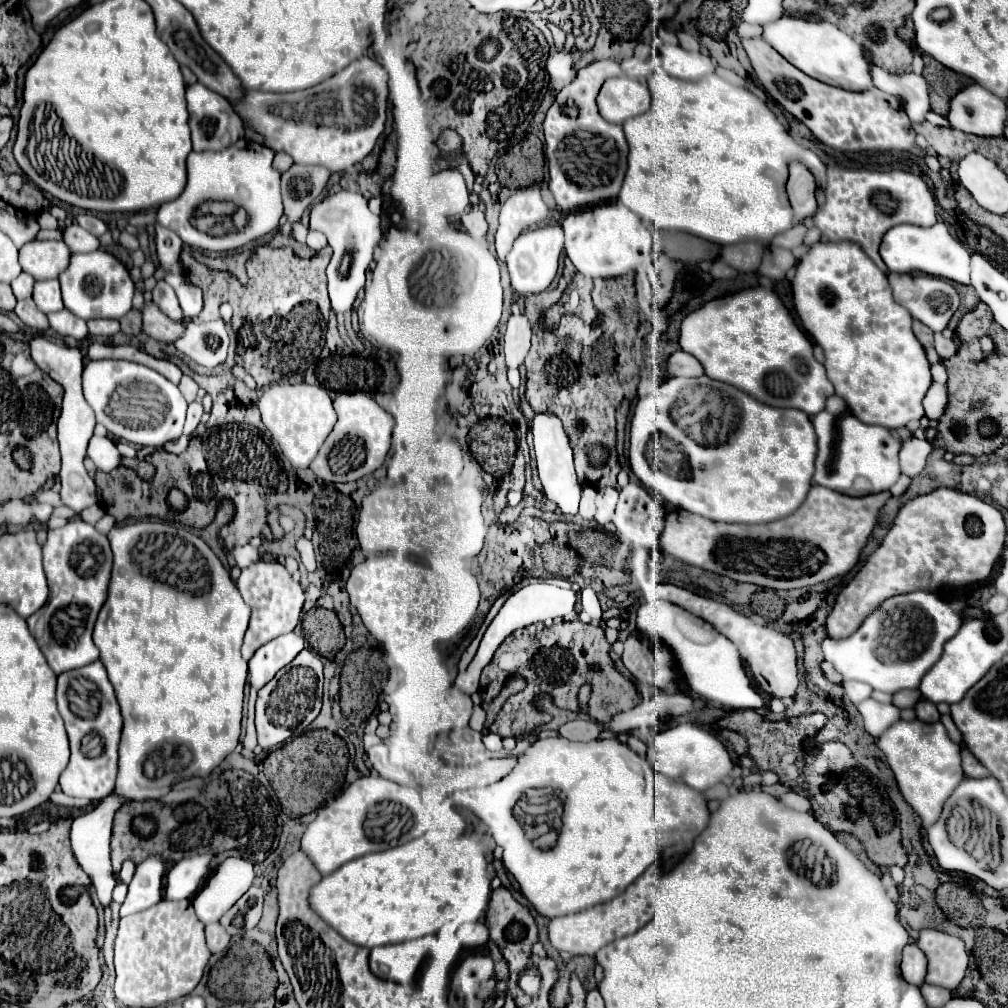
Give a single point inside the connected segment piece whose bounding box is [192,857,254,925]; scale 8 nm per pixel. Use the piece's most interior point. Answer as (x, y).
(233, 878)

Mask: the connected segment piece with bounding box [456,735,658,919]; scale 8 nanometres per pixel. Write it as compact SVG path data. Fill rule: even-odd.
M560 735L538 739L522 753L508 777L482 789L458 793L456 801L472 809L486 823L496 843L502 845L504 867L520 883L522 895L548 919L580 913L614 899L626 891L658 855L658 839L652 823L652 765L618 739L598 739L592 743L574 743ZM540 787L554 787L566 795L558 843L548 851L532 847L512 815L522 791Z

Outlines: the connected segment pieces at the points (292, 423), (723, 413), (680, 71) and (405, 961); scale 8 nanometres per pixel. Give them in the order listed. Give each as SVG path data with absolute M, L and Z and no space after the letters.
M270 385L264 395L258 401L262 421L272 433L272 437L278 441L282 453L288 457L288 461L298 467L306 469L318 455L322 443L330 435L332 427L336 425L336 411L332 407L332 399L328 397L326 389L322 385Z
M706 375L686 379L686 389L698 389L698 401L710 401L710 409L702 409L702 413L706 413L706 441L694 441L694 445L702 445L702 461L690 469L690 497L678 501L678 509L724 523L768 523L794 513L812 487L818 453L810 417L798 409L768 407L744 391Z
M664 45L660 49L664 71L676 79L696 81L714 71L714 63L708 55L686 51L678 45Z
M430 935L398 945L374 947L370 951L370 969L380 979L392 979L398 983L412 983L420 971L422 961L428 955Z

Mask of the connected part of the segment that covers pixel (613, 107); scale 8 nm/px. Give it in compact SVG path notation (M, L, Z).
M628 77L608 79L598 95L600 115L610 123L624 123L630 117L646 113L648 107L650 107L648 87Z

